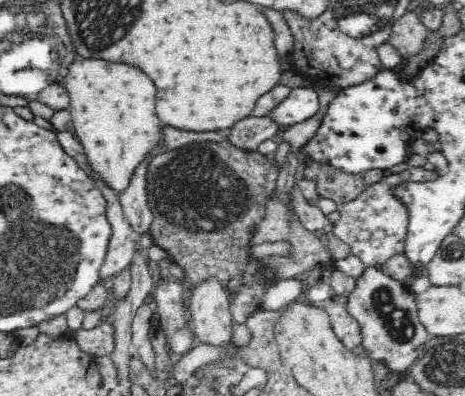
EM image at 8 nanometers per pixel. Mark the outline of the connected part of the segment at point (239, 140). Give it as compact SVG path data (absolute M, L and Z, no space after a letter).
M268 115L264 118L250 116L234 124L234 128L230 130L230 143L244 151L256 151L258 145L271 139L280 127Z

